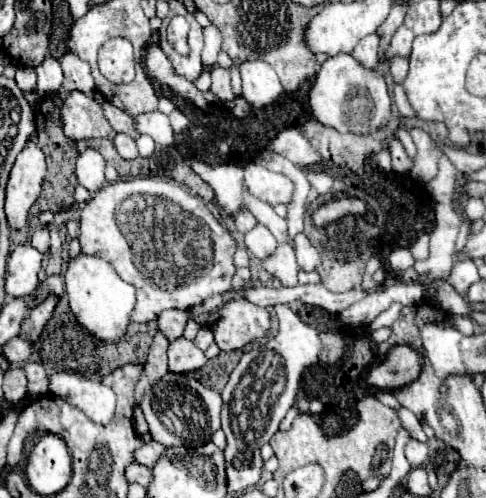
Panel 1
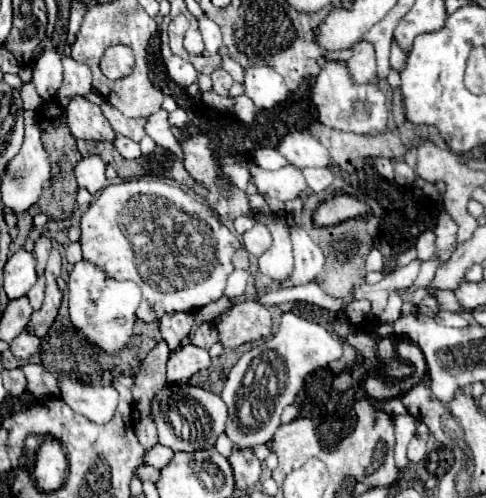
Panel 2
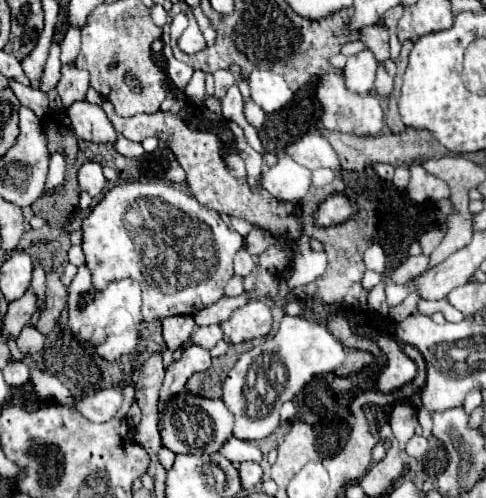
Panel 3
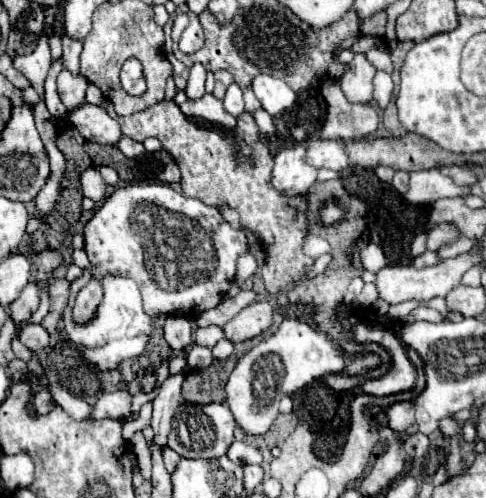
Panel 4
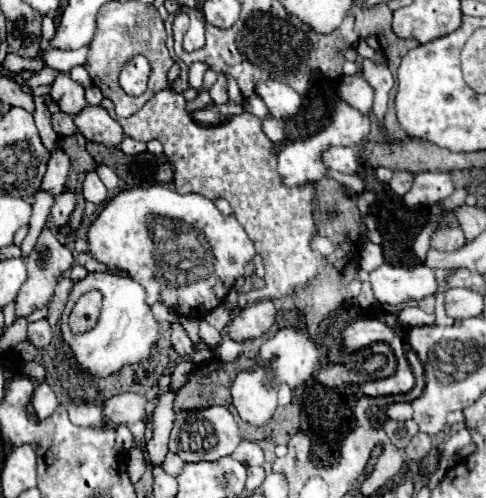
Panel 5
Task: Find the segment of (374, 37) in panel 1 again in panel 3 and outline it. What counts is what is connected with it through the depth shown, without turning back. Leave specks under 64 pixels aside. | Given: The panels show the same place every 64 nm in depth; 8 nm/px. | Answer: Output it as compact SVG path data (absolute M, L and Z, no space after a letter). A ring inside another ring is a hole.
M368 48L350 56L346 62L346 68L344 68L346 86L354 92L370 92L374 88L376 66L378 66L378 62Z

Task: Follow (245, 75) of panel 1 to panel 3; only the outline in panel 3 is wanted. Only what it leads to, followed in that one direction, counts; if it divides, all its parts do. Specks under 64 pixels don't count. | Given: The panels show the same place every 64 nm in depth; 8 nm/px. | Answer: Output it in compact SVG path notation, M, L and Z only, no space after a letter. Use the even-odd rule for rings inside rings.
M256 70L248 76L250 96L264 110L274 112L292 100L292 90L286 80L272 70Z

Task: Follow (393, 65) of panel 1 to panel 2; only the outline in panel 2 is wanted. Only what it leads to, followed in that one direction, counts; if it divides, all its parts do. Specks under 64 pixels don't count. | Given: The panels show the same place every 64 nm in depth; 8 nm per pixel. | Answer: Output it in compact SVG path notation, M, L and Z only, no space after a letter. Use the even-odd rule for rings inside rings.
M392 42L392 54L390 54L390 66L392 70L402 72L406 68L406 54L396 46L396 42Z

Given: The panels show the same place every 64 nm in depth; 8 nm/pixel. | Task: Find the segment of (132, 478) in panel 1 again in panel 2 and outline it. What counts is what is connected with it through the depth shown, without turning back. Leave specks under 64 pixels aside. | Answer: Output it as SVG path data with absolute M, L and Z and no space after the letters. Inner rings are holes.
M140 464L140 468L136 468L136 478L140 478L142 482L150 480L150 482L156 482L160 476L158 468L152 468L152 466L146 466L146 464Z

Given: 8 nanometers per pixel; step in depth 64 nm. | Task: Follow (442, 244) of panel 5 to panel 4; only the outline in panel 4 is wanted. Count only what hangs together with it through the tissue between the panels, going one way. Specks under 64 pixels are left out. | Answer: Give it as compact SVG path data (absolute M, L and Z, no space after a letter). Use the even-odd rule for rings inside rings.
M438 224L436 228L432 228L428 232L428 240L426 240L426 248L428 250L438 250L442 244L450 242L452 238L456 238L458 230L454 224Z

